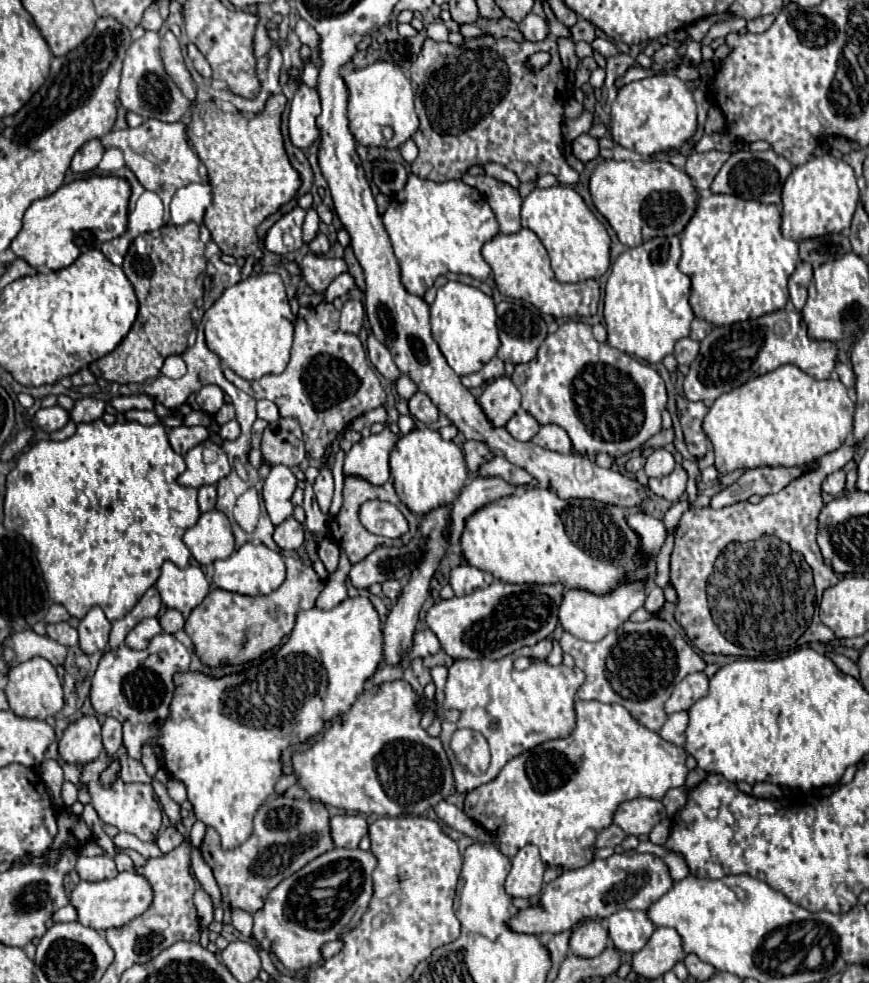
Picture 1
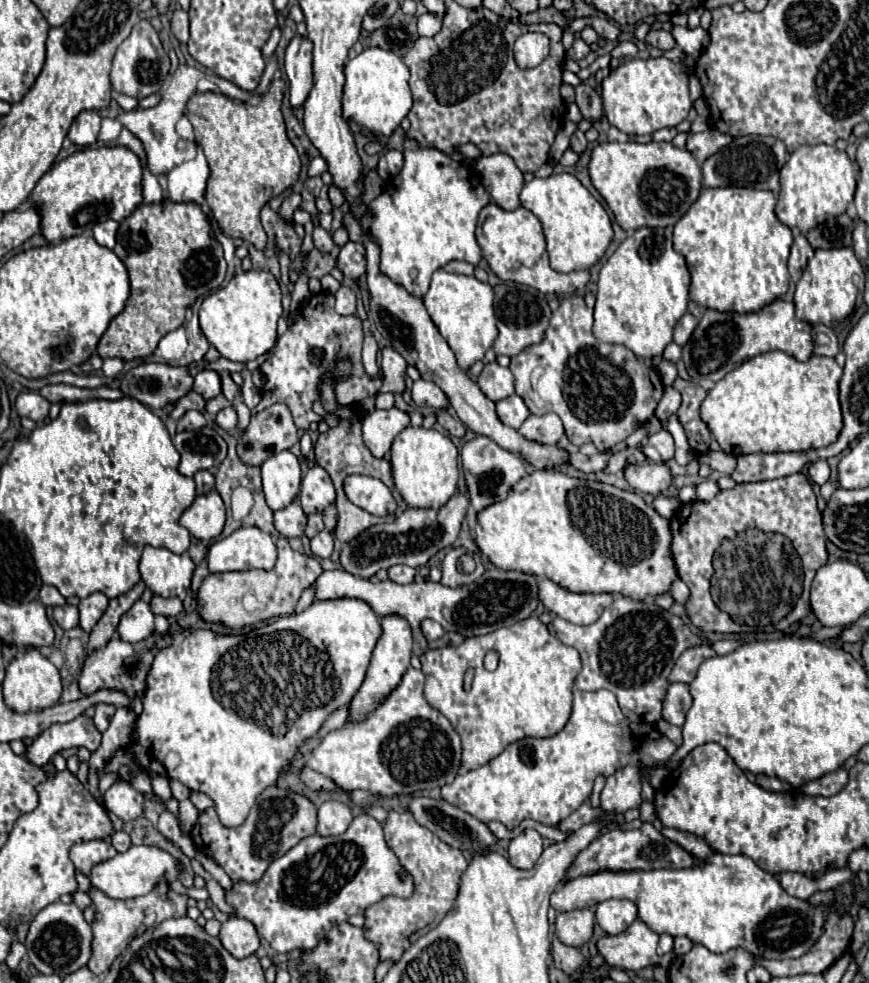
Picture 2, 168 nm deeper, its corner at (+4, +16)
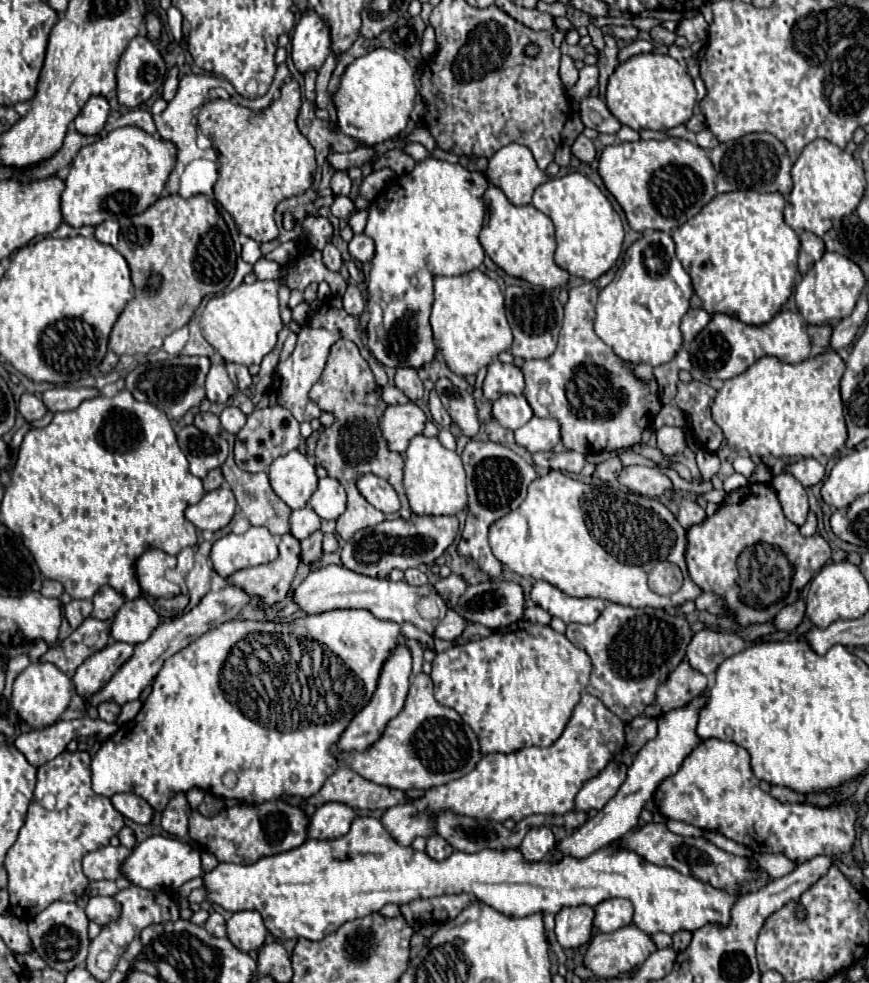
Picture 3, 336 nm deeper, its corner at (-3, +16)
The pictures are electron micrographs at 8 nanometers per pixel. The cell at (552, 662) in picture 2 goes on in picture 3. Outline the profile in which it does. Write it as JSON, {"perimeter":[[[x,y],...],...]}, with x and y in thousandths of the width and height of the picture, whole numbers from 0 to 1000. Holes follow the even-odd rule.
{"perimeter":[[[594,633],[594,637],[582,637],[582,639],[575,639],[575,641],[568,641],[562,649],[555,649],[555,651],[548,651],[548,653],[539,653],[539,655],[529,655],[529,657],[522,657],[513,663],[506,663],[502,665],[499,673],[497,675],[497,682],[495,689],[499,692],[499,708],[506,716],[511,718],[518,718],[522,720],[532,732],[536,732],[536,737],[541,737],[541,741],[545,741],[545,745],[550,747],[550,753],[555,757],[555,765],[557,767],[564,767],[564,765],[591,765],[591,763],[598,763],[603,759],[633,759],[638,757],[638,753],[642,753],[642,749],[647,747],[647,743],[651,741],[658,724],[661,724],[661,718],[665,716],[667,712],[667,704],[677,698],[677,690],[679,690],[679,682],[681,682],[681,675],[679,675],[679,667],[663,659],[649,645],[640,645],[633,637],[624,637],[624,635],[612,635],[612,633]]]}

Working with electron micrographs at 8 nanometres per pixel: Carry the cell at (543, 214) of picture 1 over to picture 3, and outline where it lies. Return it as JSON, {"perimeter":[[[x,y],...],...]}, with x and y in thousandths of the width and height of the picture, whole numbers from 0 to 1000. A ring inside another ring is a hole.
{"perimeter":[[[661,175],[626,185],[617,191],[612,208],[621,216],[633,220],[640,230],[642,252],[638,258],[638,267],[647,275],[672,285],[688,285],[709,269],[718,246],[716,224],[704,212],[702,203],[674,179]]]}

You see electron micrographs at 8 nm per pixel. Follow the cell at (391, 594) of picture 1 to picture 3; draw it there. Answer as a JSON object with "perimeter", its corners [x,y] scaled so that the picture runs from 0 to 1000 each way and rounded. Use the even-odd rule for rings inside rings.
{"perimeter":[[[470,578],[467,580],[467,592],[474,596],[493,596],[493,588],[488,582],[479,580],[479,578]]]}

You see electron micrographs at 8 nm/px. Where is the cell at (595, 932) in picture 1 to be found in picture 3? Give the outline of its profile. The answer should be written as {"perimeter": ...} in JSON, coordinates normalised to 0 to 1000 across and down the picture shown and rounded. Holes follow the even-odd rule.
{"perimeter":[[[651,922],[640,930],[640,956],[647,964],[665,964],[681,952],[684,926],[679,922]]]}

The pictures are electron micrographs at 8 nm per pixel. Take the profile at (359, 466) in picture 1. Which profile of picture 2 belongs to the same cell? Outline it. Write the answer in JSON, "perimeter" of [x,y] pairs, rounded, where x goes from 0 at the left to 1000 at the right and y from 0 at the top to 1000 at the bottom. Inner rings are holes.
{"perimeter":[[[459,415],[432,417],[418,425],[418,450],[432,466],[443,466],[443,462],[448,462],[452,446],[468,433],[468,419],[461,419]]]}

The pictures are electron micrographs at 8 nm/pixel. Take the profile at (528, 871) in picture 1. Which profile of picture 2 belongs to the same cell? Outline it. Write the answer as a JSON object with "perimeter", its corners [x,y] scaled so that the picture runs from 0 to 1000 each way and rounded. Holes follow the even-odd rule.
{"perimeter":[[[606,842],[586,857],[586,879],[597,885],[611,885],[625,867],[625,852]]]}

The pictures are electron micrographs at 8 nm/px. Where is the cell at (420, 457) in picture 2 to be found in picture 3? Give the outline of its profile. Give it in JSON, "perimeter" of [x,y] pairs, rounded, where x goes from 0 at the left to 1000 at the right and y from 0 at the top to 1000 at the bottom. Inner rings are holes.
{"perimeter":[[[479,444],[465,462],[465,496],[479,525],[525,525],[536,517],[536,482],[525,460],[513,458],[502,446]]]}

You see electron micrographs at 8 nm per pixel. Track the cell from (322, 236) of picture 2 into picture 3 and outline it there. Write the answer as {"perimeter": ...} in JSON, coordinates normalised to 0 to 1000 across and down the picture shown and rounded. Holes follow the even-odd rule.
{"perimeter":[[[375,248],[375,252],[371,254],[371,267],[377,275],[382,277],[391,277],[394,273],[394,260],[389,256],[389,252],[384,248]]]}

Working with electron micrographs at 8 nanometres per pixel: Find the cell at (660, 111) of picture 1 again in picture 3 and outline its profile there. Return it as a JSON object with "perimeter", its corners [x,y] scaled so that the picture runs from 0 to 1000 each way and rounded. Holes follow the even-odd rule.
{"perimeter":[[[748,53],[732,55],[709,67],[700,81],[696,100],[713,126],[725,128],[727,132],[762,132],[792,124],[801,106],[801,90],[789,67],[766,55]]]}

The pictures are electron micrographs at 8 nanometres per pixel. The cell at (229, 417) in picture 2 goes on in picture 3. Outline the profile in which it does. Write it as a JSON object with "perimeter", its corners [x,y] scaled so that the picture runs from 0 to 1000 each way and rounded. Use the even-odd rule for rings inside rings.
{"perimeter":[[[260,413],[253,421],[253,429],[255,429],[255,435],[260,439],[272,442],[283,431],[283,421],[272,413]]]}

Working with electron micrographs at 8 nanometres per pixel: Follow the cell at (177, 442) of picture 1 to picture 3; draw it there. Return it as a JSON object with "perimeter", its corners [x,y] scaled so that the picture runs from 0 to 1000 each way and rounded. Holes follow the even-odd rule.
{"perimeter":[[[237,419],[226,421],[223,433],[230,435],[232,439],[237,439],[237,442],[253,442],[253,439],[255,439],[255,433],[253,433],[251,423],[246,423],[246,421],[237,421]]]}

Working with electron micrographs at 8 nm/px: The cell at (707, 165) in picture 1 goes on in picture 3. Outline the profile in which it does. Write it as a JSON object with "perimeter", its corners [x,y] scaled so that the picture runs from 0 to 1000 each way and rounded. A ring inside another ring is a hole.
{"perimeter":[[[810,130],[810,132],[806,132],[806,134],[801,136],[801,144],[803,144],[803,149],[810,151],[810,153],[819,153],[819,151],[826,146],[824,138],[822,138],[815,130]]]}

